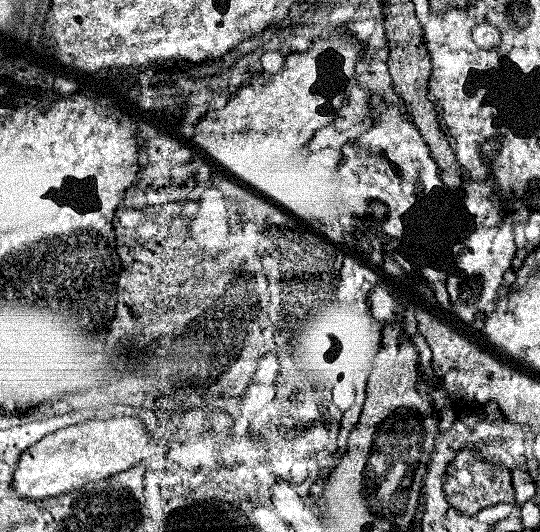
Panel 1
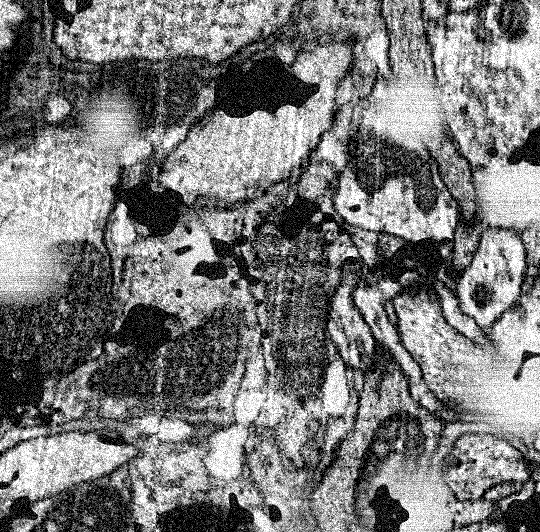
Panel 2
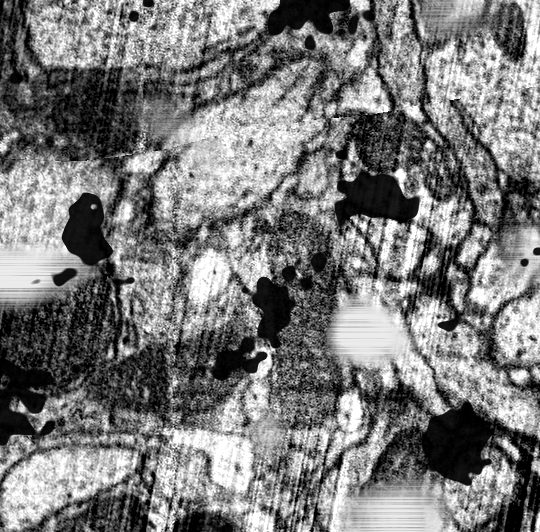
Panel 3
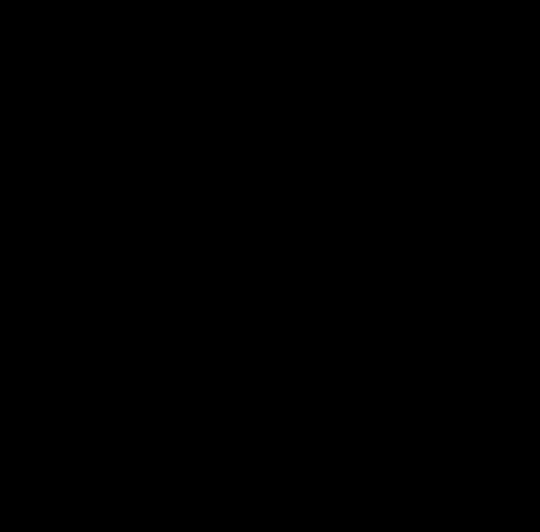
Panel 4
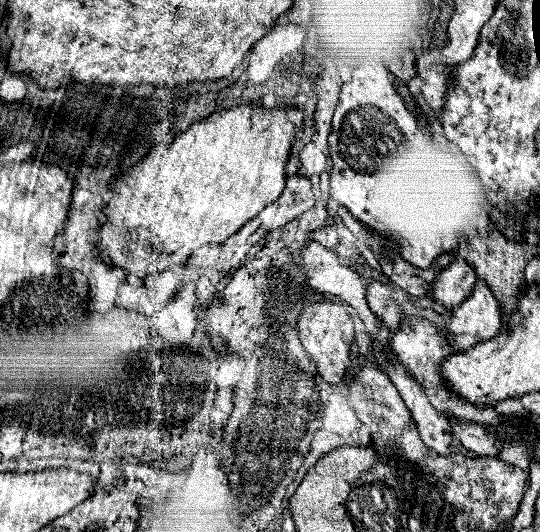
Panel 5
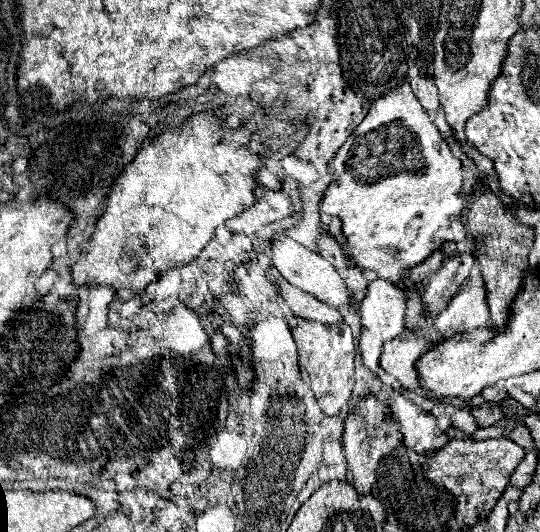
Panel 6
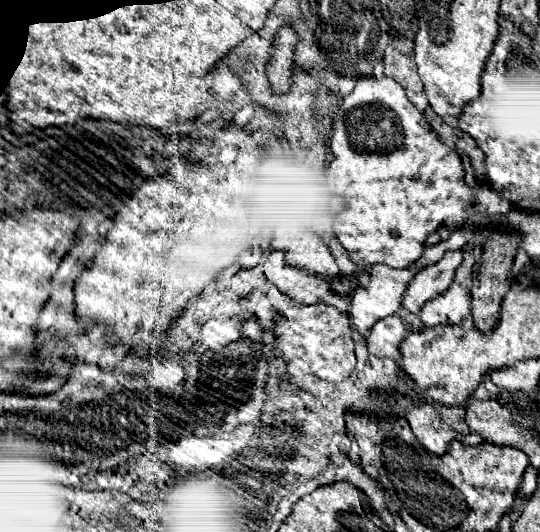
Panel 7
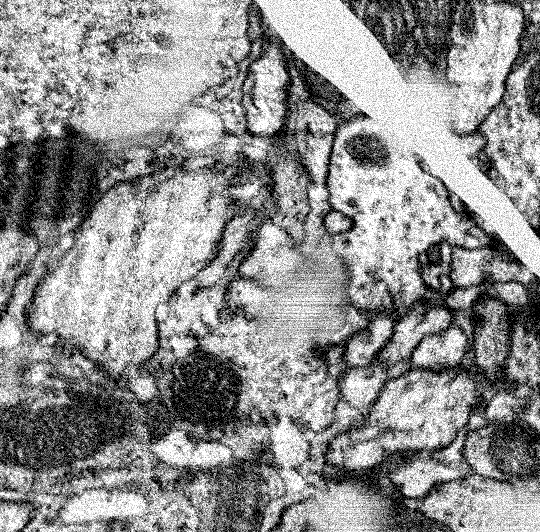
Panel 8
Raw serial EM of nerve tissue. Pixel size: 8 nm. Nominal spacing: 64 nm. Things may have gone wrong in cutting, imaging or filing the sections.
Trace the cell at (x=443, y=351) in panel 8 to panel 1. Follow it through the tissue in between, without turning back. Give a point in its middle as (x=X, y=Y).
(x=473, y=286)

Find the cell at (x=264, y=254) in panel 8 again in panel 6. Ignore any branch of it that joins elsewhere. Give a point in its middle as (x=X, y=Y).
(x=305, y=269)

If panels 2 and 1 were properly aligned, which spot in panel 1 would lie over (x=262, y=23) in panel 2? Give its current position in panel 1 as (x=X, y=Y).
(x=251, y=32)

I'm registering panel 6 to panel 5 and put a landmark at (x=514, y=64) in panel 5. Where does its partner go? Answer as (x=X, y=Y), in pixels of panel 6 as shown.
(x=535, y=76)

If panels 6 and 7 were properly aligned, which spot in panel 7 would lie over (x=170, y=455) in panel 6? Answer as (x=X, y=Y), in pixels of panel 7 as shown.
(x=146, y=452)

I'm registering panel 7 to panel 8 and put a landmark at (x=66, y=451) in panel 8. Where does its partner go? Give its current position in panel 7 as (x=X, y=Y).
(x=84, y=455)

